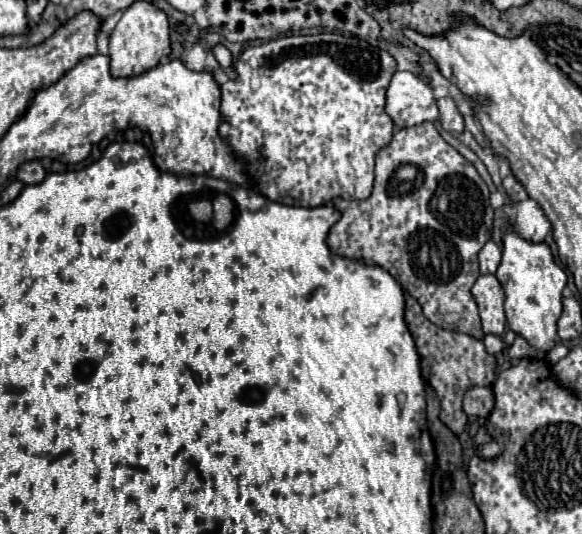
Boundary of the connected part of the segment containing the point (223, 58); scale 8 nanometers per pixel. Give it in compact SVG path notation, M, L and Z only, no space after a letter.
M217 45L217 47L213 49L213 53L215 53L215 57L217 57L219 65L223 67L223 71L227 73L227 77L235 79L235 71L233 71L233 67L231 67L231 53L229 53L223 45Z

